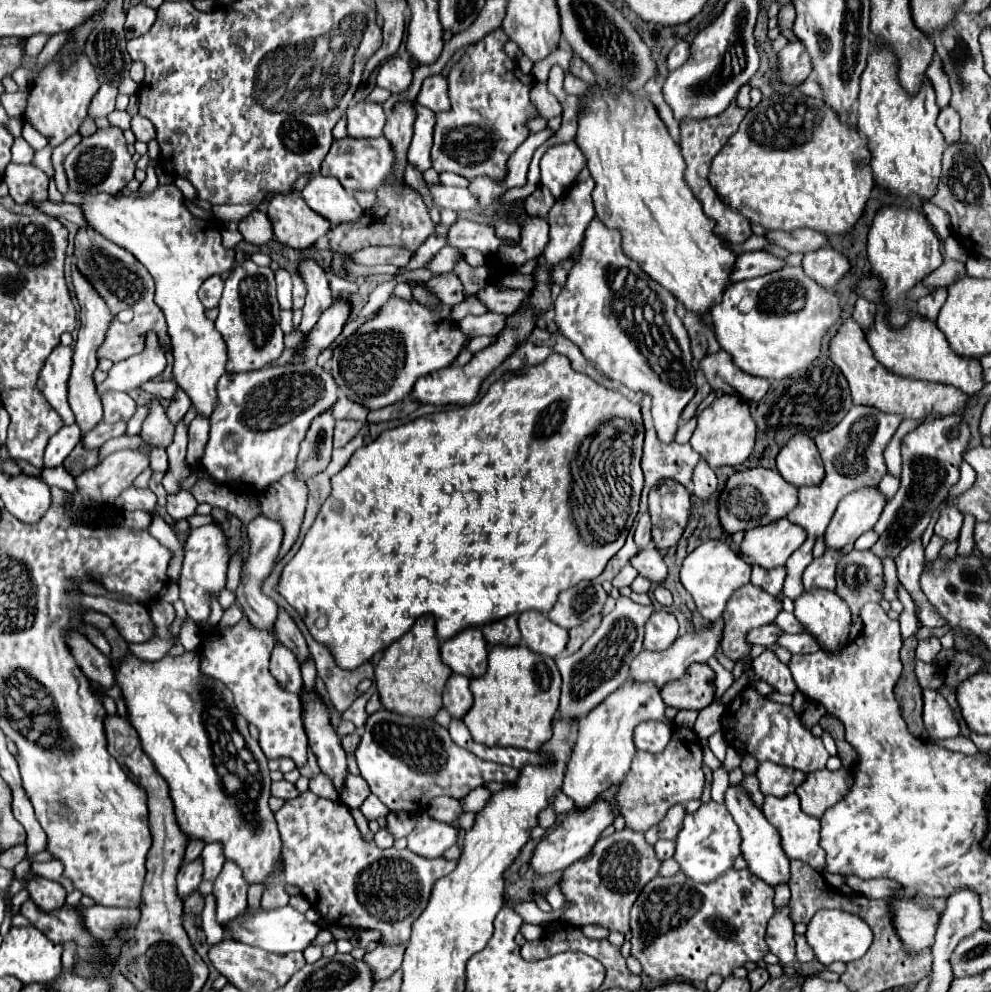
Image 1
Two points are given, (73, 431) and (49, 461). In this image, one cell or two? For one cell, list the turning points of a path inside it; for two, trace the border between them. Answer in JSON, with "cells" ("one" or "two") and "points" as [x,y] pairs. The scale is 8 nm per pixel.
{"cells":"one","points":[[62,435],[48,456]]}

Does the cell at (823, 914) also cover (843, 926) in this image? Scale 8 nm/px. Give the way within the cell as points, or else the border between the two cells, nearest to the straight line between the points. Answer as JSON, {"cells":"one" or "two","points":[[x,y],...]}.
{"cells":"one","points":[[835,917]]}

